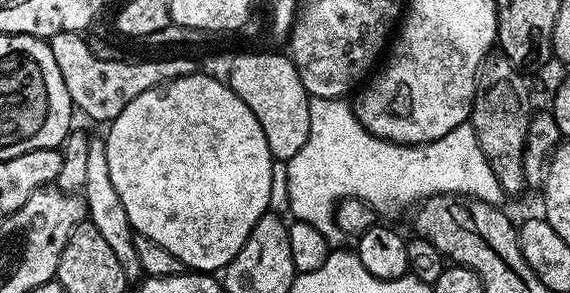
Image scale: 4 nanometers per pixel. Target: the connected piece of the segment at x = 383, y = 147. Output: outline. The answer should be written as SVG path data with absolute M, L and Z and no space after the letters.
M314 97L309 100L308 106L310 107L310 135L306 135L306 143L302 143L302 148L298 151L298 155L294 155L294 159L290 159L286 162L286 169L288 169L288 209L293 213L291 216L295 218L295 220L301 221L302 223L310 223L312 227L318 227L318 231L322 231L322 235L326 235L329 246L339 246L341 242L345 240L344 232L336 226L335 216L336 204L347 197L362 199L367 205L372 206L377 214L380 215L384 215L384 213L400 213L408 204L411 206L413 203L419 203L426 197L459 195L477 201L485 201L487 205L495 206L501 204L500 200L505 200L506 195L502 191L498 179L495 178L494 171L490 171L490 163L486 159L486 155L478 143L478 135L474 131L474 127L471 123L465 123L458 127L454 127L454 131L442 135L442 139L427 141L424 145L399 145L397 141L387 141L381 137L375 137L370 131L366 131L366 127L362 127L362 123L356 117L355 108L353 108L347 100L339 97Z

